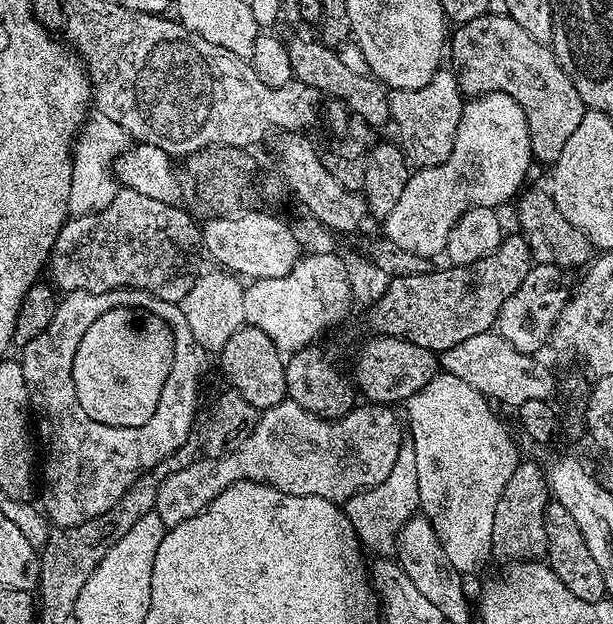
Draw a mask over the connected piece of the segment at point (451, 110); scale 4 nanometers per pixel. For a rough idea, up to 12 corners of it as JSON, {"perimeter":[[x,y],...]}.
{"perimeter":[[455,73],[391,89],[391,121],[407,159],[443,164],[465,104]]}

